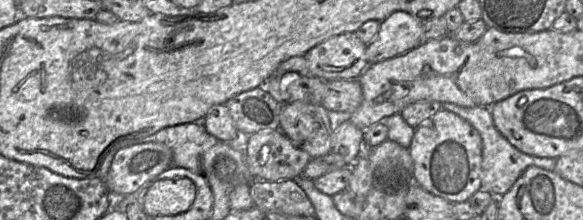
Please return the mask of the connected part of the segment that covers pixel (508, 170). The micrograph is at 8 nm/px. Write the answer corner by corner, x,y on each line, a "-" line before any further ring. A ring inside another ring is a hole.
442,103
441,108
450,111
472,125
482,139
482,163
481,163
481,189
500,198
510,190
520,175
530,166
537,166
547,171
554,171
556,159
529,155
515,148
497,130
494,125
490,108
488,107
463,107
453,103

